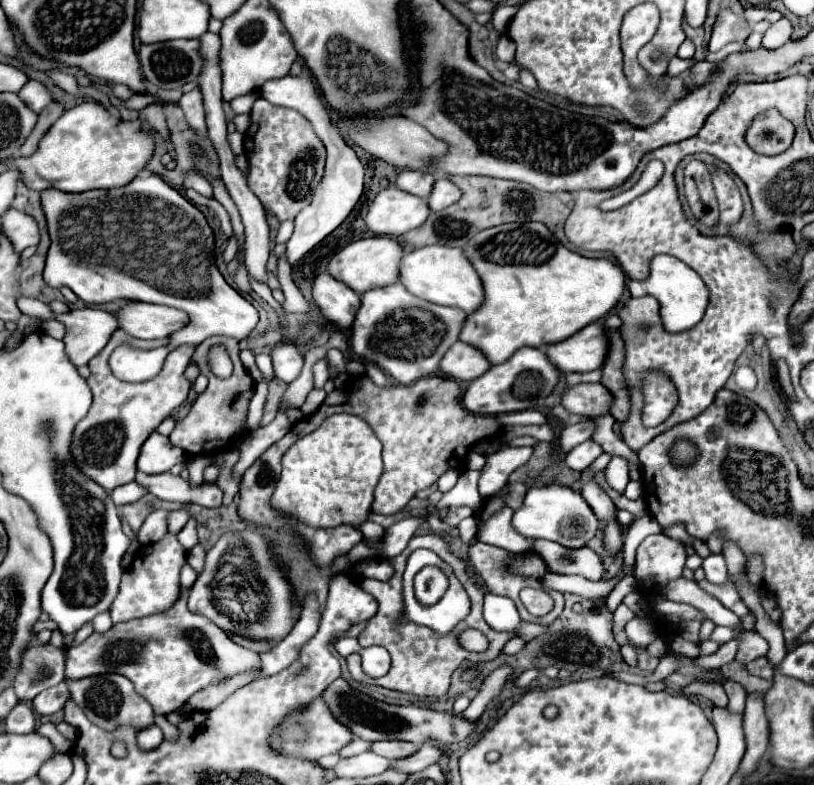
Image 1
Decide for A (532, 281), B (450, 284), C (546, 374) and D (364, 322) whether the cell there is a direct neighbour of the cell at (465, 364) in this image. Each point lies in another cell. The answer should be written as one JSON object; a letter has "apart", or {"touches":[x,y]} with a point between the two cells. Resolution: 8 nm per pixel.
{"A":{"touches":[478,349]},"B":"apart","C":{"touches":[482,374]},"D":{"touches":[445,353]}}

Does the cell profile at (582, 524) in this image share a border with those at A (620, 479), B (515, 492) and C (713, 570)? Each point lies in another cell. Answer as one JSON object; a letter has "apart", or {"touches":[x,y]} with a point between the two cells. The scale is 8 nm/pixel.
{"A":"apart","B":{"touches":[522,500]},"C":"apart"}

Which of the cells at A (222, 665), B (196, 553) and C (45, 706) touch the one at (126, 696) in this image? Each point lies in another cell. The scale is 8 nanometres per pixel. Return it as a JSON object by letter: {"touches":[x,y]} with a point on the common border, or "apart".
{"A":{"touches":[123,676]},"B":"apart","C":{"touches":[68,688]}}

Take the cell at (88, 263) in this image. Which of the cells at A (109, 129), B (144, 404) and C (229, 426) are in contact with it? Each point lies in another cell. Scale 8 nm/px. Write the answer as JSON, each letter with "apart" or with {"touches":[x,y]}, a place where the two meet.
{"A":{"touches":[87,190]},"B":{"touches":[144,349]},"C":{"touches":[219,335]}}

